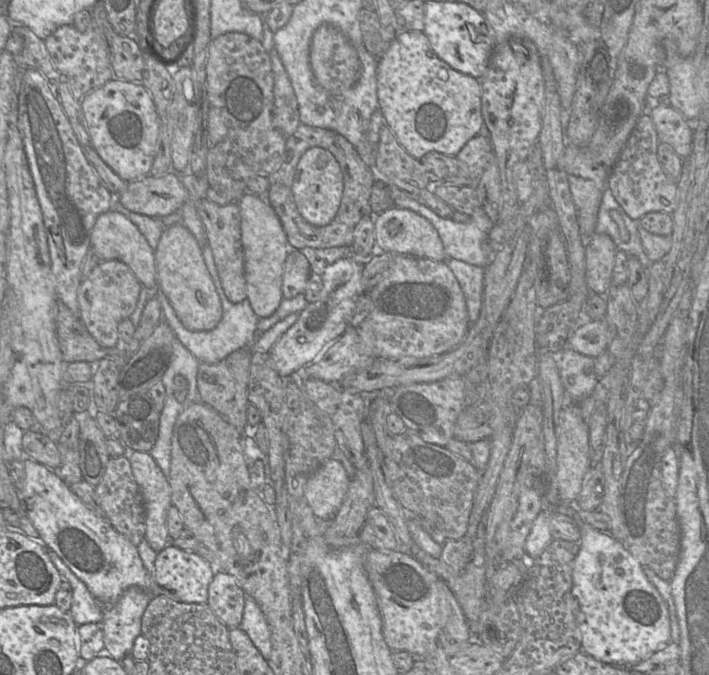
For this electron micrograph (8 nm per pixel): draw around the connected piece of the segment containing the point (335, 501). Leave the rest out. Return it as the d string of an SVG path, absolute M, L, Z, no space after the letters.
M335 459L326 461L308 479L304 498L318 518L331 521L338 512L350 484L343 464Z

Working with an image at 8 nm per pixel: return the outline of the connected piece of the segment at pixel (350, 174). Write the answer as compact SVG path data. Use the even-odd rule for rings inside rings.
M357 150L353 154L338 153L343 174L343 194L339 209L334 219L325 226L315 226L307 222L299 213L294 201L291 187L282 184L272 184L268 189L269 204L277 214L292 249L301 250L305 247L329 248L335 246L350 246L353 243L354 231L359 221L366 215L371 215L370 193L375 180L375 169L370 168L360 157Z

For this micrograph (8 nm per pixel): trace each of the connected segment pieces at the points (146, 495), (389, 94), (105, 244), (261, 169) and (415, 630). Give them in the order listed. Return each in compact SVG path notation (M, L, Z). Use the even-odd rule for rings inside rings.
M126 450L125 455L144 499L145 539L158 553L172 540L166 522L167 510L172 505L168 480L150 453Z
M423 31L399 32L377 59L378 109L397 141L412 157L419 160L431 151L455 156L471 138L483 131L479 79L451 68L440 59Z
M111 209L99 215L91 231L90 247L100 261L120 260L130 268L143 287L157 289L154 250L136 225L120 211Z
M228 32L212 39L206 62L209 100L206 178L210 187L233 202L248 192L247 183L257 173L273 173L280 166L287 138L273 125L274 77L271 59L261 41L241 32Z
M367 549L363 557L367 577L374 590L382 620L382 633L388 647L406 651L415 658L423 658L438 646L438 637L446 624L455 596L447 584L426 569L414 557L400 551Z

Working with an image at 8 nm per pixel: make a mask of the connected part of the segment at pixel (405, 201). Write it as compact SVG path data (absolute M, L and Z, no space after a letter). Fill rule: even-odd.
M389 183L389 186L391 188L393 206L406 208L418 213L435 227L443 243L444 252L447 257L458 259L484 269L491 262L494 252L489 251L487 239L488 233L494 223L490 220L482 207L473 212L468 222L458 222L452 218L443 218L439 216L429 207L419 202L416 198L396 185Z

